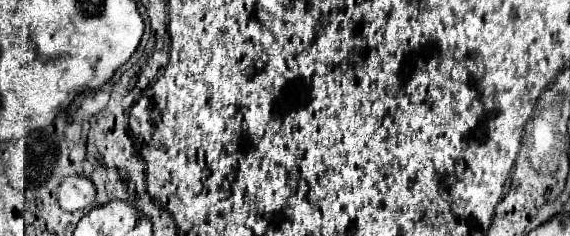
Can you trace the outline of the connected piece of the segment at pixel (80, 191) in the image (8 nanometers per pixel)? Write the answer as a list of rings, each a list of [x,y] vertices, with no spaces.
[[[70,175],[62,181],[58,189],[58,201],[64,211],[78,211],[86,209],[94,203],[96,197],[96,185],[82,175]]]

